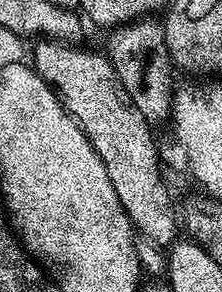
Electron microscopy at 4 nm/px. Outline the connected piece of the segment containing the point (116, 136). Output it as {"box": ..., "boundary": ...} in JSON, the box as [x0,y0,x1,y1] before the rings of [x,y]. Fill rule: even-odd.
{"box":[33,40,181,247],"boundary":[[[58,40],[36,42],[39,43],[35,46],[33,68],[51,85],[60,104],[83,129],[97,156],[101,156],[132,227],[156,246],[170,247],[176,241],[175,233],[181,230],[181,222],[175,219],[175,206],[159,171],[152,127],[137,112],[137,104],[129,100],[129,92],[125,92],[125,84],[121,84],[110,58],[100,51],[98,54],[95,50],[82,50],[79,44]]]}

